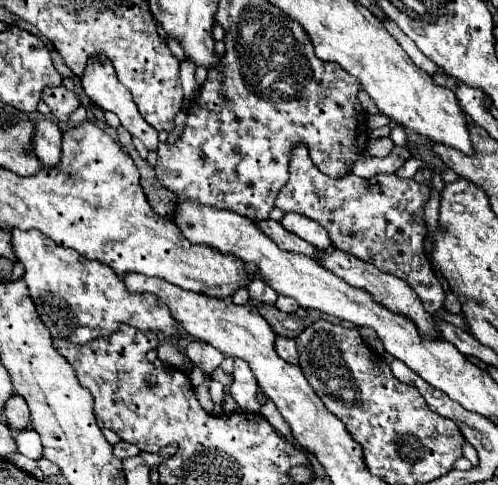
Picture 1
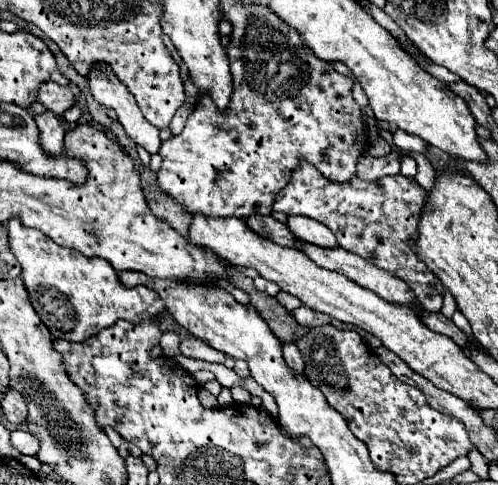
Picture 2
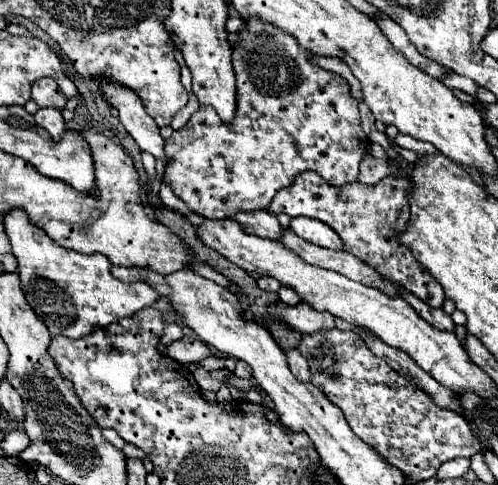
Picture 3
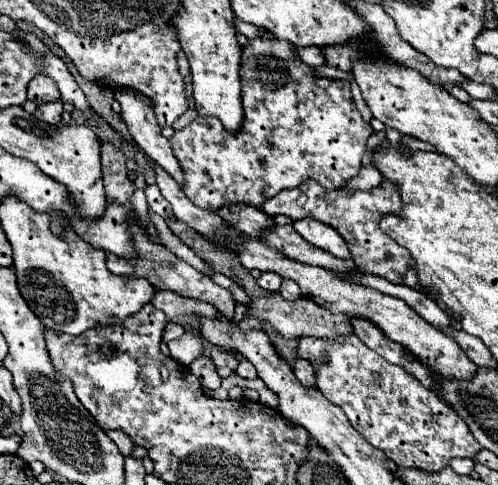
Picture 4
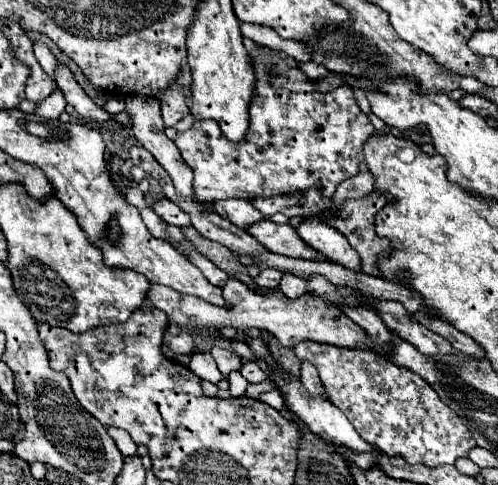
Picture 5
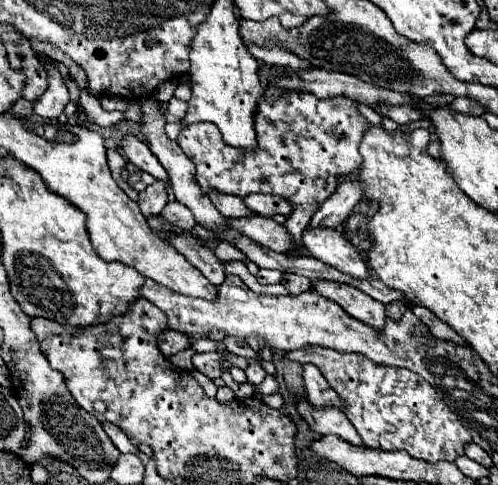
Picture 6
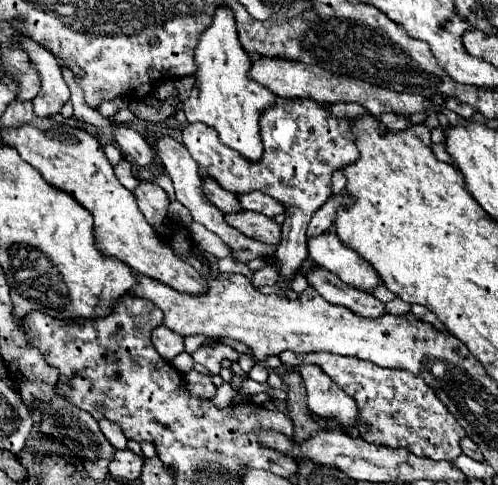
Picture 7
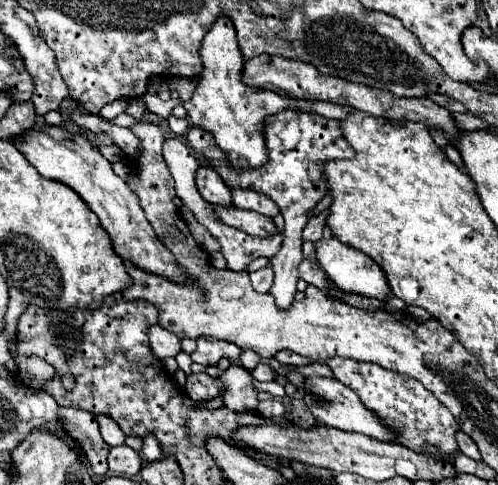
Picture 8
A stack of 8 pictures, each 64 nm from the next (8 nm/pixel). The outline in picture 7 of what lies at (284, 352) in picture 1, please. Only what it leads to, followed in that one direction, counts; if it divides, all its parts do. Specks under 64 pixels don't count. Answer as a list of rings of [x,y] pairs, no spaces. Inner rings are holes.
[[[316,366],[298,368],[308,390],[308,408],[318,418],[340,420],[346,428],[356,428],[356,402],[336,388],[336,384]]]

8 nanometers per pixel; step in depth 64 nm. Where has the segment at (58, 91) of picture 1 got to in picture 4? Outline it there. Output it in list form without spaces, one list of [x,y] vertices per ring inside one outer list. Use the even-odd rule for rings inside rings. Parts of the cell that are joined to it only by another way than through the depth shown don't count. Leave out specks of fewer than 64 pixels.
[[[40,74],[28,84],[28,100],[34,100],[36,104],[46,104],[46,102],[62,100],[62,96],[56,88],[56,82],[52,78]]]

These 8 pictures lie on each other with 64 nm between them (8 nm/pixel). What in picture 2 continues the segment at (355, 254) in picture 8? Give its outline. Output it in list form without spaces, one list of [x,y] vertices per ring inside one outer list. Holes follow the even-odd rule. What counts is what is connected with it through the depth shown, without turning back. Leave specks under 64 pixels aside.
[[[288,216],[286,226],[304,242],[308,244],[316,244],[322,248],[336,248],[336,238],[332,236],[332,232],[328,232],[328,228],[324,228],[324,224],[320,224],[318,220],[308,220],[304,216]]]

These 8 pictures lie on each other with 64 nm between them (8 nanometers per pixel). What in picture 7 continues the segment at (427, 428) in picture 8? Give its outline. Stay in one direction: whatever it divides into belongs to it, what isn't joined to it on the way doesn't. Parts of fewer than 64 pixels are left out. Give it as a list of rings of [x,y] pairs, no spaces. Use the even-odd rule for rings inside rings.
[[[282,352],[280,360],[286,366],[316,364],[348,396],[352,396],[358,404],[358,432],[366,442],[390,448],[408,448],[412,454],[432,460],[456,460],[462,454],[460,440],[466,436],[464,428],[420,376],[414,376],[408,370],[382,368],[360,358],[330,352]]]

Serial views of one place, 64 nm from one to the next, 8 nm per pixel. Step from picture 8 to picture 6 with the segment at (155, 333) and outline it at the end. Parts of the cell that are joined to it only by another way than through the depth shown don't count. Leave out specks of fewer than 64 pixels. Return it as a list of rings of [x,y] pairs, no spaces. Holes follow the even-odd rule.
[[[164,330],[160,334],[160,350],[164,352],[164,356],[174,356],[186,348],[190,348],[190,336],[188,334],[182,334],[182,332],[176,332],[176,330]]]

